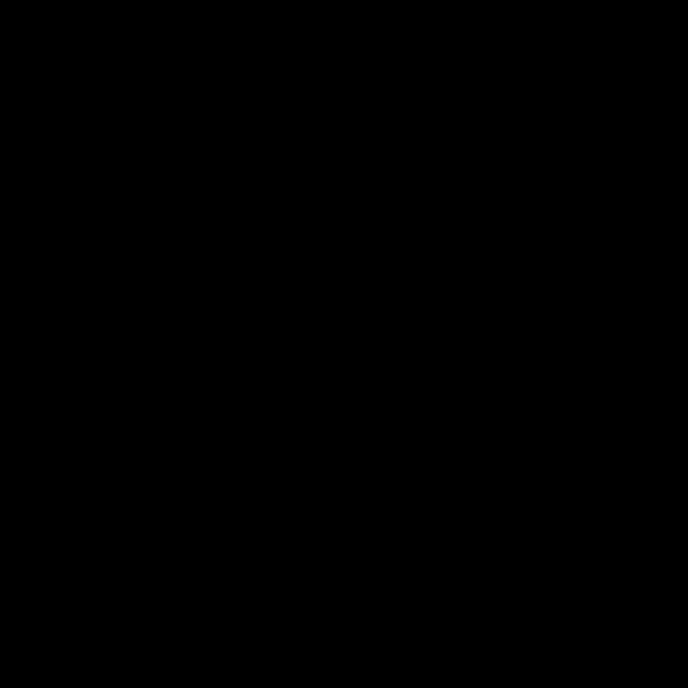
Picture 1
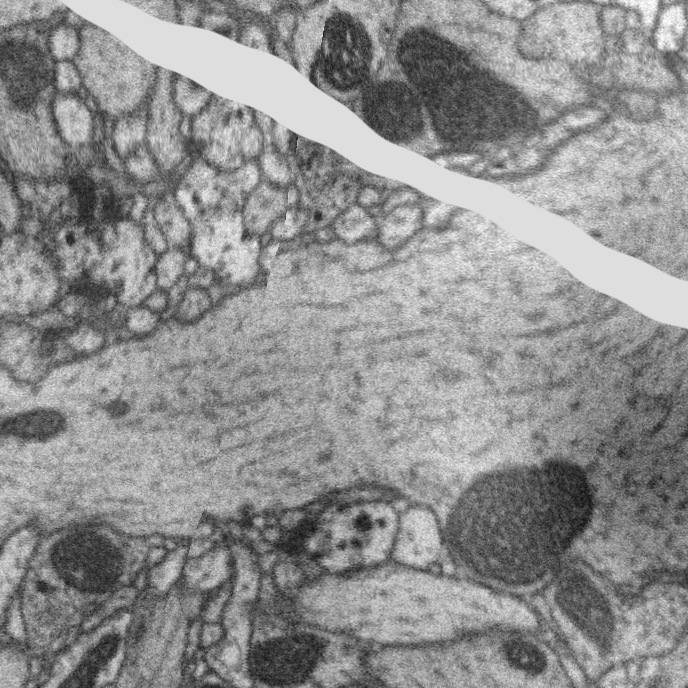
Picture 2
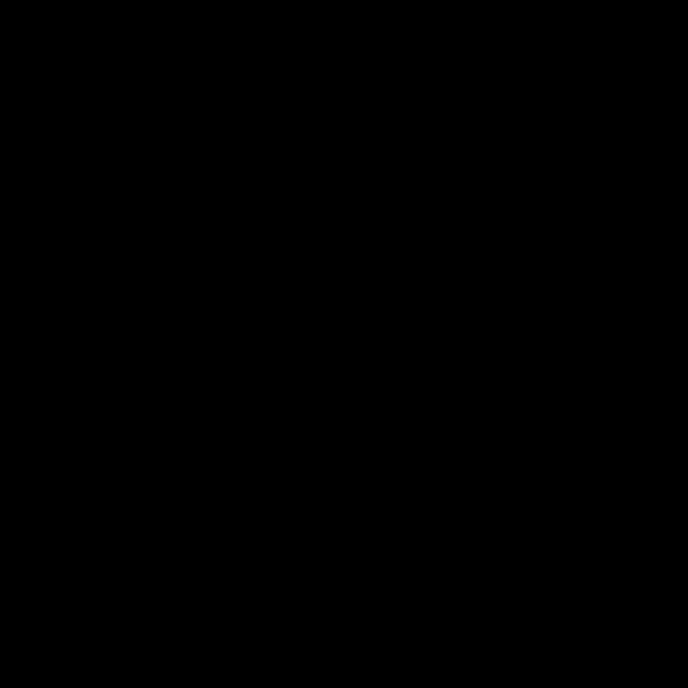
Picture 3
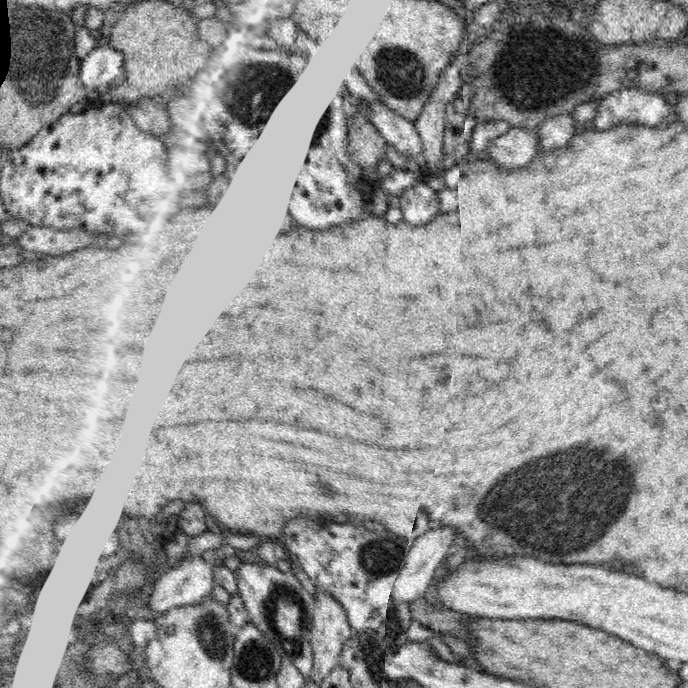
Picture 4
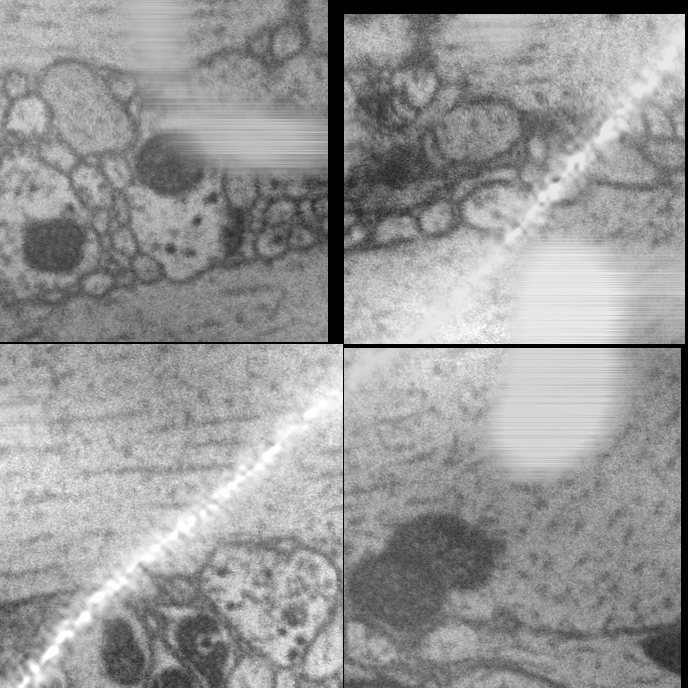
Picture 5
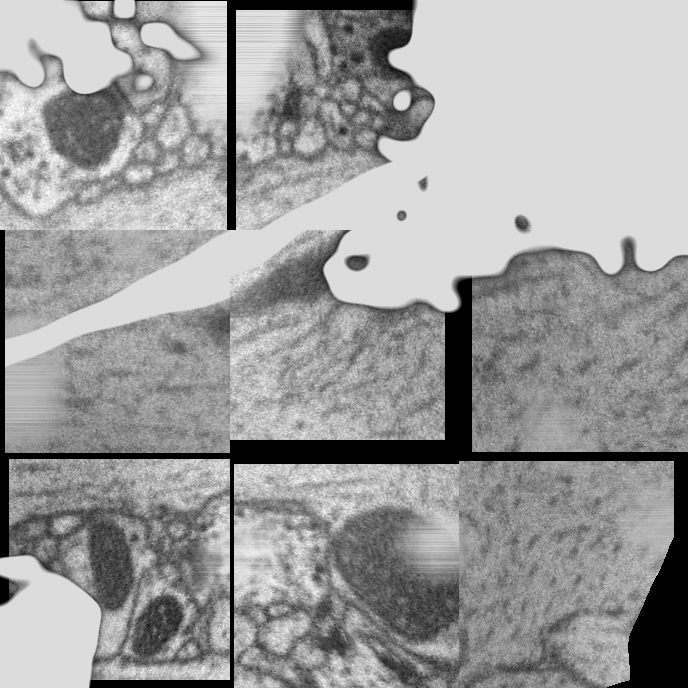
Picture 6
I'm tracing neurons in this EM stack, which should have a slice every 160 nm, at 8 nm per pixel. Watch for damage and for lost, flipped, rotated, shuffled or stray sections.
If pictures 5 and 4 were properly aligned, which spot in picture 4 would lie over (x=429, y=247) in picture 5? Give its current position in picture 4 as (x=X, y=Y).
(x=559, y=160)

